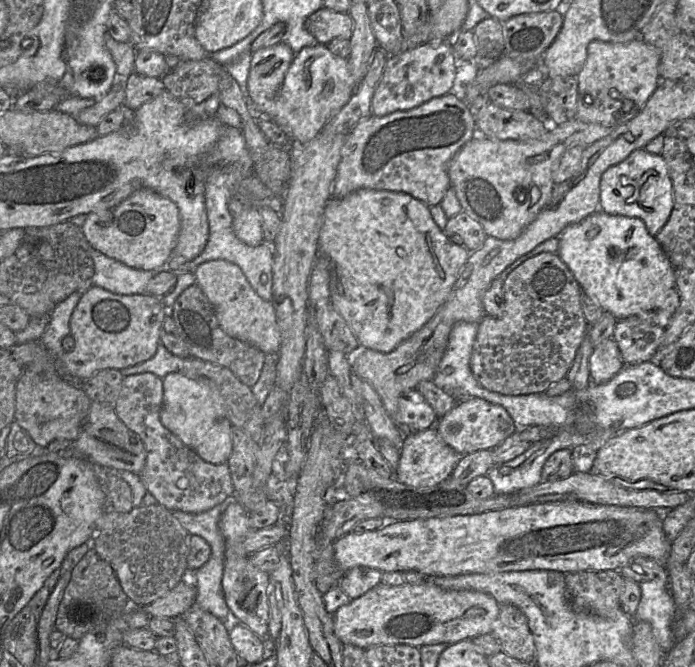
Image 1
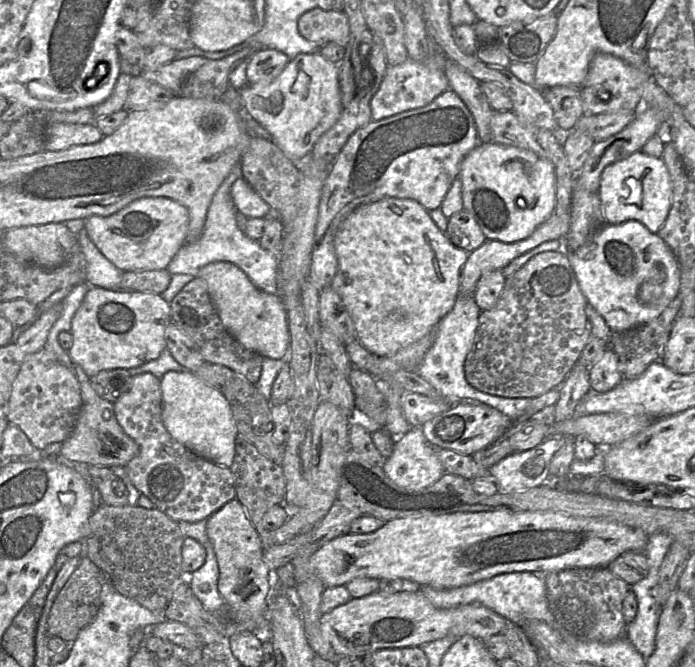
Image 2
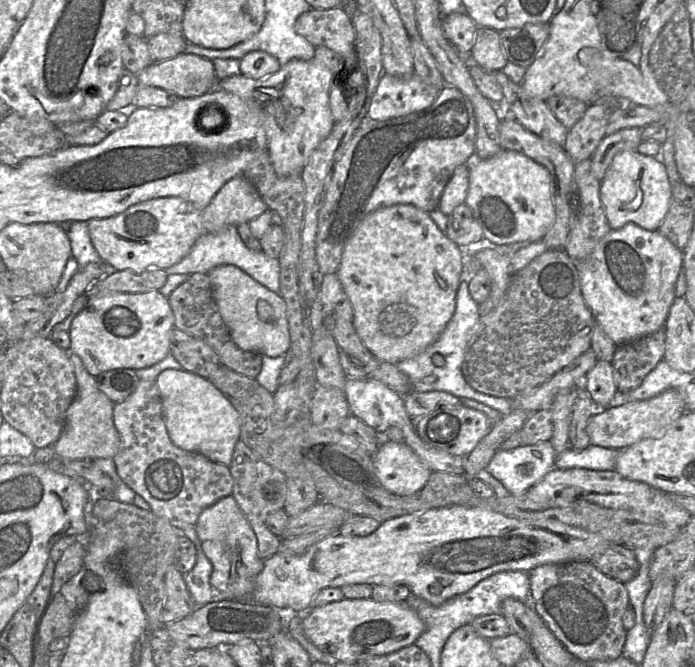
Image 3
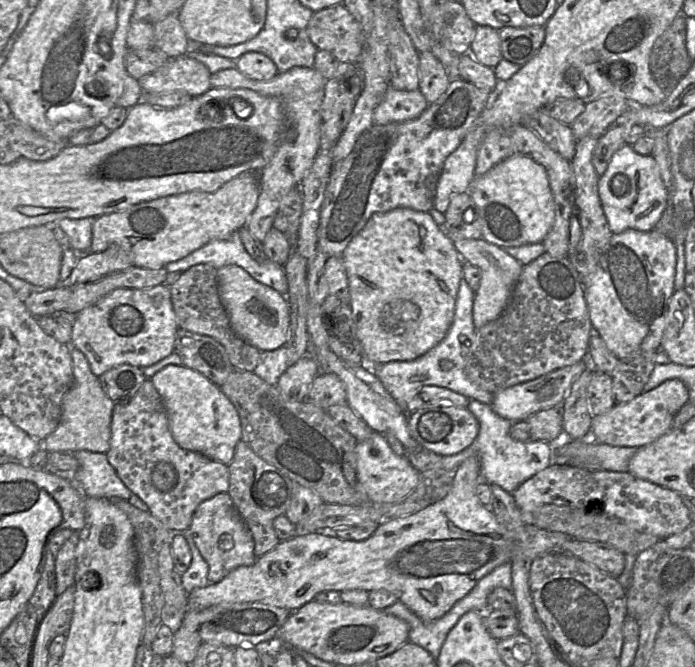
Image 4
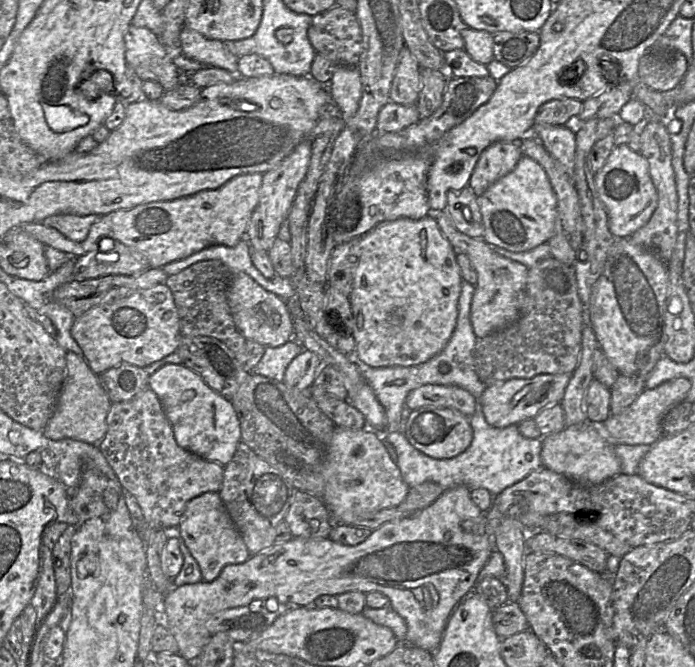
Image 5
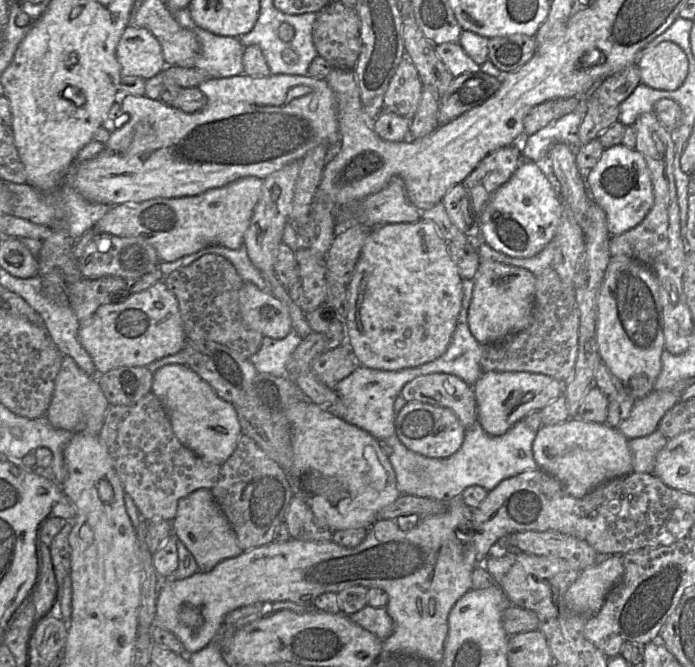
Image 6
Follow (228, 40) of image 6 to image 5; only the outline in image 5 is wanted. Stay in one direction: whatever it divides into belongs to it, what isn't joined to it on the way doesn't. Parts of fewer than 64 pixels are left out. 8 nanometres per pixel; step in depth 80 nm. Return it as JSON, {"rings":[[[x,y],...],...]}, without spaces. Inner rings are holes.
{"rings":[[[184,25],[180,33],[181,55],[206,67],[238,73],[238,58],[220,40],[209,39]]]}

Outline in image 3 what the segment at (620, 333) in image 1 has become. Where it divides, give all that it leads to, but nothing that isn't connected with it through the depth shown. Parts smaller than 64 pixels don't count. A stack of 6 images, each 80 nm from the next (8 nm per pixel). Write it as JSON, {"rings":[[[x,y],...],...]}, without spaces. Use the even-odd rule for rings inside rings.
{"rings":[[[665,325],[653,334],[618,345],[612,360],[617,391],[627,393],[639,387],[644,378],[664,360]]]}

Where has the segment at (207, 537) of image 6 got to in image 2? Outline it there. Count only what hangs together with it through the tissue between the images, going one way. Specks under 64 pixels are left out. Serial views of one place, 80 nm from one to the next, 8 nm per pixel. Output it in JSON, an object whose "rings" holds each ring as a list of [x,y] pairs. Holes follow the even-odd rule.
{"rings":[[[237,498],[228,501],[206,519],[206,533],[218,561],[219,593],[226,603],[250,612],[258,626],[266,626],[268,601],[272,598],[271,569],[263,557],[261,537]]]}

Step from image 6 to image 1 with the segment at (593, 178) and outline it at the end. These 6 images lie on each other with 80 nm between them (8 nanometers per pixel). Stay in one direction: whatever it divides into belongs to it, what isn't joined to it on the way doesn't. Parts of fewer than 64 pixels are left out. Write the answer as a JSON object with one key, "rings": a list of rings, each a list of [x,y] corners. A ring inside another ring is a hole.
{"rings":[[[635,150],[621,163],[609,167],[601,177],[599,209],[611,215],[641,219],[654,237],[667,223],[673,206],[672,181],[662,155]]]}

